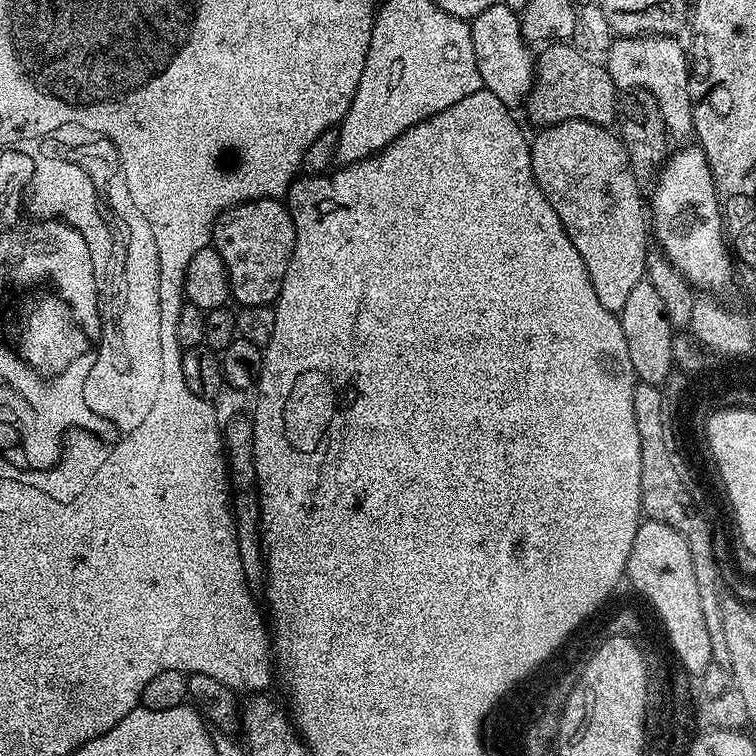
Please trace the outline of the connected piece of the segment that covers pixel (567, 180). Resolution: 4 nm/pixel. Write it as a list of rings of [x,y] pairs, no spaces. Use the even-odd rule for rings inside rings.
[[[585,120],[549,124],[537,132],[540,133],[536,140],[534,136],[530,144],[536,185],[542,190],[542,194],[546,194],[550,206],[554,206],[554,214],[558,214],[570,242],[574,242],[574,250],[582,254],[582,262],[586,262],[586,274],[594,286],[594,294],[598,294],[598,302],[602,302],[606,310],[618,314],[622,306],[626,306],[626,297],[633,292],[634,286],[646,279],[650,251],[646,200],[645,197],[644,200],[640,197],[642,185],[636,180],[630,166],[628,152],[615,131],[609,130],[605,125]]]

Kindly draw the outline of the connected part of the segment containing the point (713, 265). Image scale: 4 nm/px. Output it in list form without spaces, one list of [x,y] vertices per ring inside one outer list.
[[[680,146],[680,148],[671,153],[668,159],[664,161],[664,165],[661,166],[660,171],[651,185],[650,191],[652,191],[652,200],[650,196],[650,228],[654,233],[654,240],[658,243],[659,251],[663,252],[671,264],[683,274],[687,280],[689,280],[693,288],[697,290],[712,290],[708,288],[724,288],[732,280],[732,264],[734,265],[733,257],[730,255],[729,245],[726,243],[726,229],[724,226],[724,217],[720,214],[720,203],[716,197],[716,187],[714,186],[714,178],[710,174],[710,166],[706,162],[706,154],[699,146],[692,146],[692,148],[684,148],[688,146]]]

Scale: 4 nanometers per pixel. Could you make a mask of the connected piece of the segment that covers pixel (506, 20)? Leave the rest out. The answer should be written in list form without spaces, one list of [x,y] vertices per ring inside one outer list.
[[[493,2],[486,6],[486,10],[482,10],[482,14],[473,16],[470,23],[470,38],[474,42],[474,62],[478,62],[483,91],[502,98],[502,102],[510,110],[515,109],[515,104],[523,105],[527,101],[529,90],[532,89],[536,62],[533,49],[520,29],[519,15],[503,2]]]

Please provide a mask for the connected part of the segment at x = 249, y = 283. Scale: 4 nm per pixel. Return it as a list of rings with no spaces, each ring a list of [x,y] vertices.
[[[279,199],[274,200],[251,200],[245,204],[236,204],[233,208],[227,208],[220,217],[214,222],[212,227],[211,247],[218,250],[218,254],[222,254],[222,262],[226,262],[226,274],[228,275],[228,291],[233,301],[237,300],[240,306],[262,306],[263,304],[275,305],[278,294],[282,290],[282,278],[286,278],[286,266],[290,266],[290,258],[294,254],[294,246],[296,245],[296,231],[294,230],[294,222],[291,214],[288,213],[287,207]]]

